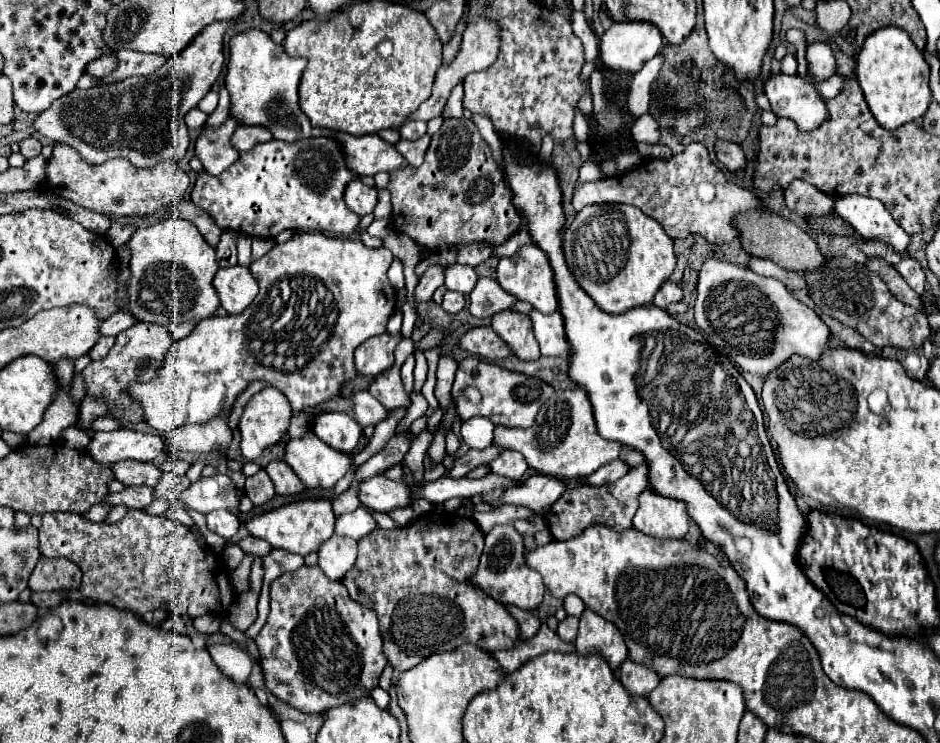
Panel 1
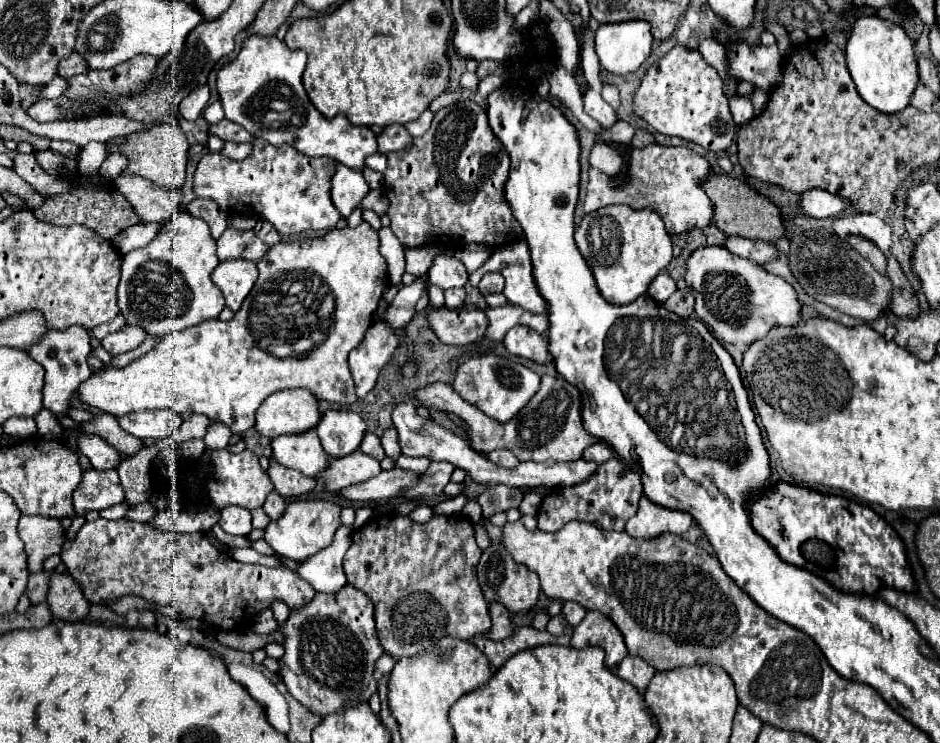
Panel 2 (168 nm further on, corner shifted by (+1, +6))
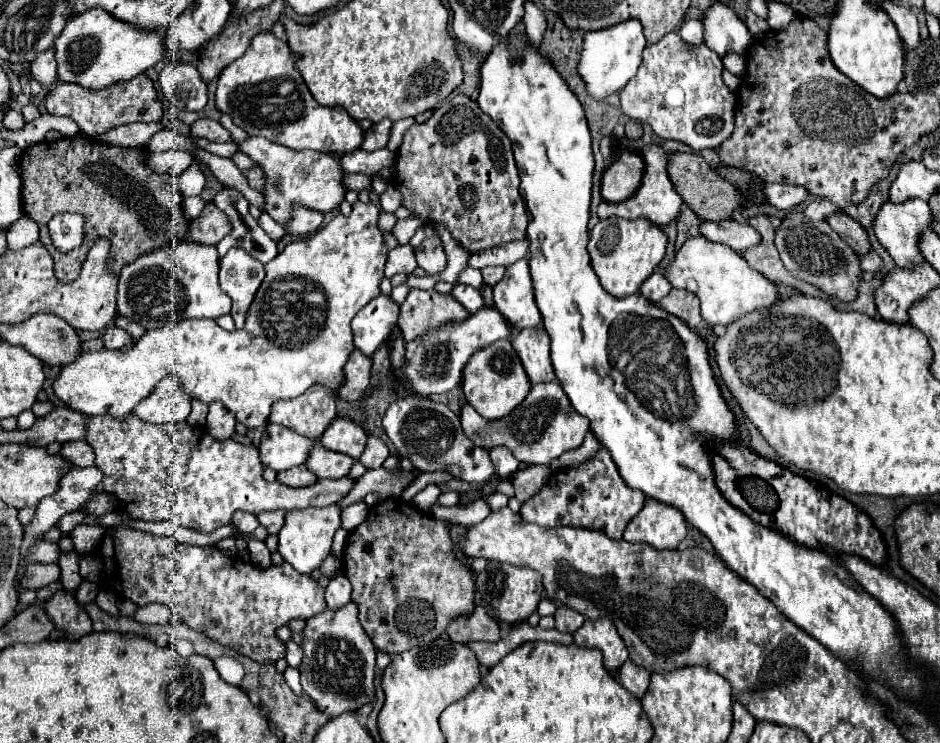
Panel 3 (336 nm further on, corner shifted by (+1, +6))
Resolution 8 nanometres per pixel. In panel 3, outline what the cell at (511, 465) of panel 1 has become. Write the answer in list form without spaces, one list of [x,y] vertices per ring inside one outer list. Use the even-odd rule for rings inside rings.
[[[492,448],[490,450],[490,460],[494,464],[496,476],[500,476],[500,478],[510,478],[520,466],[520,462],[506,448]]]

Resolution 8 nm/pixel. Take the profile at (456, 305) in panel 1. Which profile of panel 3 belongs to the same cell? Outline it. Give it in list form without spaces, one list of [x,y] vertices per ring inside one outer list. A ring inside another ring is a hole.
[[[456,284],[454,290],[452,290],[452,294],[472,314],[478,312],[478,310],[482,310],[482,306],[484,306],[484,298],[482,298],[482,294],[480,294],[478,288],[464,286],[464,284]]]

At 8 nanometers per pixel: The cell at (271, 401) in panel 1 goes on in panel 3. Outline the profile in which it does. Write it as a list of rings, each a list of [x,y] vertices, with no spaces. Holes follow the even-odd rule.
[[[310,388],[294,400],[278,400],[272,404],[270,422],[288,426],[298,434],[320,440],[326,428],[336,418],[336,392],[330,388]]]

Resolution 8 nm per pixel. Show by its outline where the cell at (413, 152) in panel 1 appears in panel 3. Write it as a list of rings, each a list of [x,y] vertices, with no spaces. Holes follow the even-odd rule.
[[[382,120],[378,124],[374,124],[370,130],[364,132],[364,140],[362,140],[362,148],[372,152],[372,150],[378,150],[378,148],[384,148],[386,142],[388,142],[388,132],[392,128],[392,122],[390,120]]]

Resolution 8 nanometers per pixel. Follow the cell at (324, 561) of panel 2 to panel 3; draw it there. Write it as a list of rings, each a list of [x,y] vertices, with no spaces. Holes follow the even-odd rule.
[[[334,576],[330,584],[326,586],[326,606],[328,608],[340,608],[346,606],[352,600],[352,586],[346,580],[346,576]]]

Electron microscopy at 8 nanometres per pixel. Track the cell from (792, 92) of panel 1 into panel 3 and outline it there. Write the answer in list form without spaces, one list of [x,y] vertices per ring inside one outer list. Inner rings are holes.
[[[720,2],[712,4],[702,16],[702,24],[704,44],[712,48],[718,56],[724,56],[728,52],[738,52],[746,56],[746,48],[750,48],[754,36],[732,8]]]

